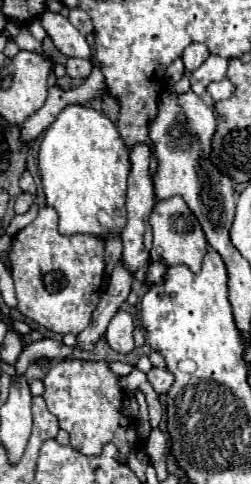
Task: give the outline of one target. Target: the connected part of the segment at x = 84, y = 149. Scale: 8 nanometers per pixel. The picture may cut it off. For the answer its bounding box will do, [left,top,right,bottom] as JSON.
[38,105,130,235]

